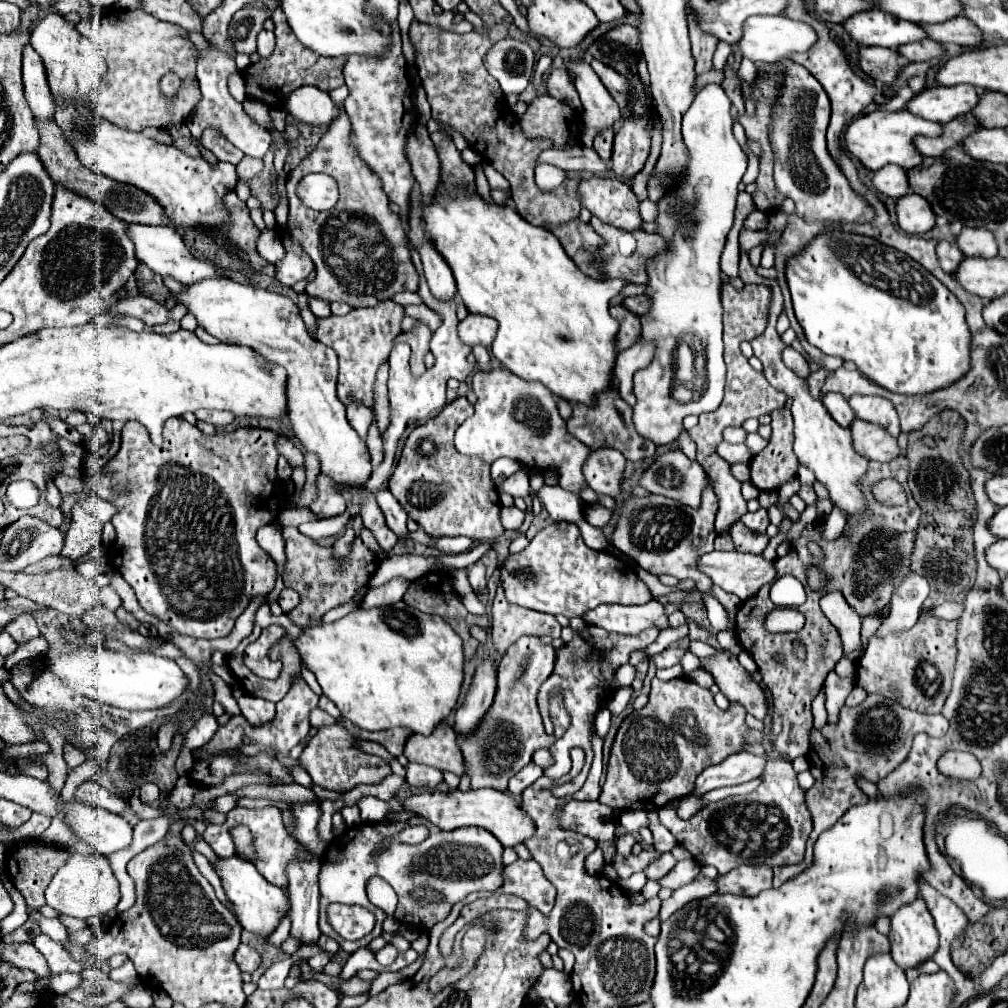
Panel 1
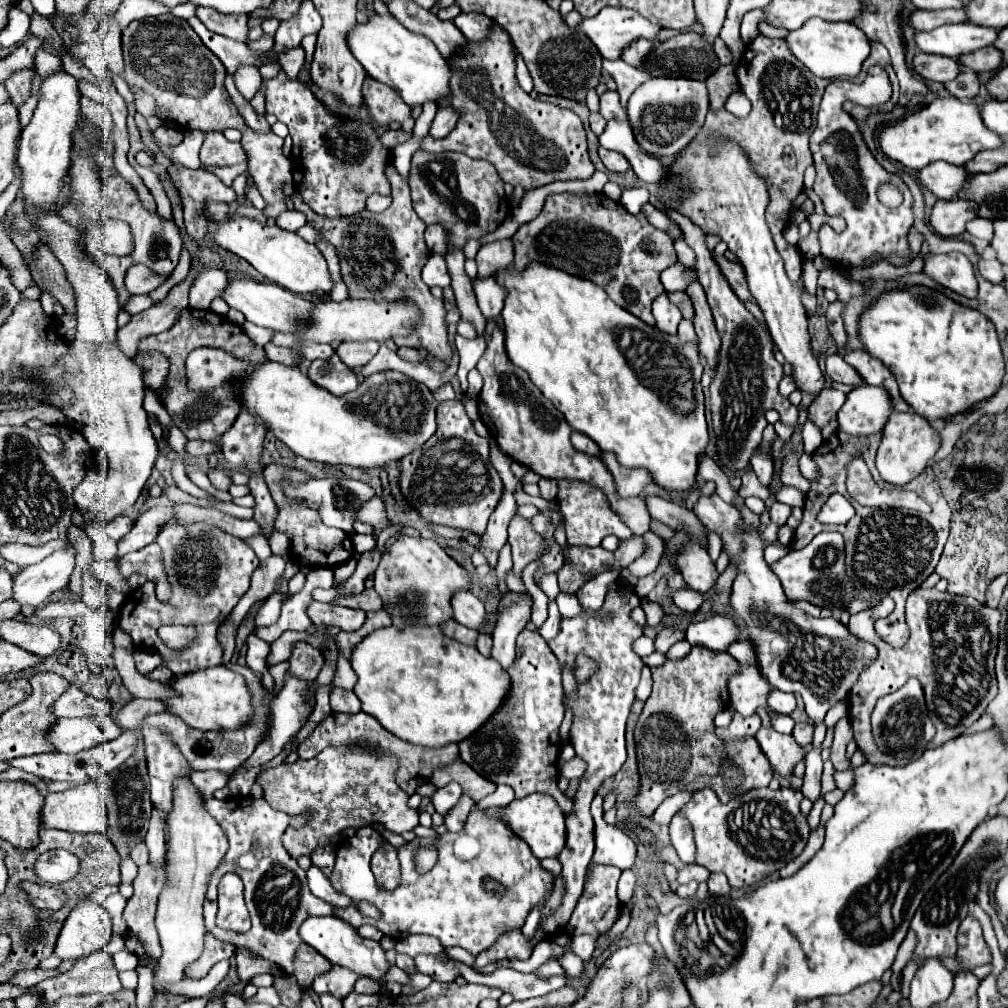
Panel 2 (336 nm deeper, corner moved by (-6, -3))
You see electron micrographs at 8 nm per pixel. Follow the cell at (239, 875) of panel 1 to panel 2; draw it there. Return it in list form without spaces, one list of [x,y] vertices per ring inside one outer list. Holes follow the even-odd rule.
[[[308,917],[300,925],[300,939],[304,943],[308,943],[310,947],[314,947],[318,953],[322,953],[330,963],[336,963],[342,967],[352,967],[352,971],[356,971],[358,975],[366,975],[370,979],[380,981],[384,977],[384,973],[388,971],[388,961],[386,961],[386,955],[384,955],[380,943],[370,941],[370,939],[360,939],[360,935],[356,935],[356,929],[348,923],[344,923],[342,919]]]

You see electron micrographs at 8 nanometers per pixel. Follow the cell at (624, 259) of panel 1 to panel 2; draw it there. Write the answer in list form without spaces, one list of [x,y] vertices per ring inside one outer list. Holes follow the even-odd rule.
[[[712,253],[712,257],[714,257],[714,261],[718,263],[718,267],[720,267],[722,275],[726,277],[726,281],[730,283],[732,291],[734,291],[742,301],[746,301],[746,299],[752,301],[752,297],[748,295],[748,287],[746,287],[746,283],[744,283],[744,271],[740,271],[740,265],[738,265],[738,263],[730,263],[726,257],[720,257],[720,255],[716,255],[716,253]]]

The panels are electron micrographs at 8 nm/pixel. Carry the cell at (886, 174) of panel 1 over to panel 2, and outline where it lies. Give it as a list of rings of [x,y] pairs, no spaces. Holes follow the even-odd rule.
[[[934,161],[916,173],[920,185],[934,193],[938,199],[954,199],[956,191],[968,183],[968,171],[958,165]]]

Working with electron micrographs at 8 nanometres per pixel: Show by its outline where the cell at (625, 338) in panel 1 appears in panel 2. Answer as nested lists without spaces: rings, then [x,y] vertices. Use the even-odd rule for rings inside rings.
[[[570,193],[550,195],[542,213],[534,221],[522,225],[512,241],[516,269],[524,269],[528,263],[538,261],[584,277],[604,287],[614,303],[648,325],[654,325],[650,305],[664,293],[660,273],[678,261],[668,233],[648,225],[642,213],[630,215],[604,193],[582,197]]]

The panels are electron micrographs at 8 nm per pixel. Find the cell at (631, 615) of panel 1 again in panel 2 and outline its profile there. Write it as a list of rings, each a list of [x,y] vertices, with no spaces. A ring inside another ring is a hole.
[[[724,615],[708,617],[704,621],[694,621],[686,627],[686,641],[690,645],[708,647],[712,651],[724,651],[728,643],[734,643],[738,637],[738,627],[732,619]]]

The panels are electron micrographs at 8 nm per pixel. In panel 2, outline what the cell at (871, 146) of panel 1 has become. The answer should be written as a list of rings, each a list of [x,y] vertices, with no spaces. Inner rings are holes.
[[[956,97],[936,99],[930,105],[922,107],[920,111],[912,113],[910,117],[900,119],[898,123],[884,125],[880,129],[878,143],[888,159],[900,163],[908,171],[918,171],[938,159],[952,165],[964,165],[976,153],[984,149],[996,149],[1002,143],[1000,135],[984,127],[978,111],[980,111],[978,105],[964,103]]]

